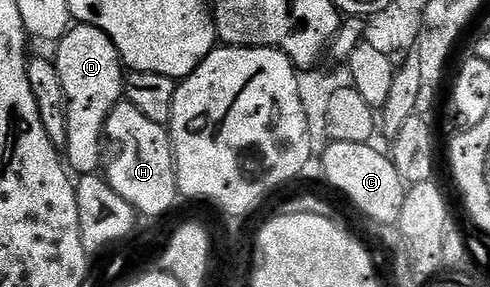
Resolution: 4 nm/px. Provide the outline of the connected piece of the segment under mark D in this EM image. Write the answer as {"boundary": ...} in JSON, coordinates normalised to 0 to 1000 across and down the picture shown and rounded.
{"boundary":[[[149,84],[112,171],[110,223],[127,289],[135,411],[135,498],[127,533],[149,606],[188,610],[202,592],[196,585],[204,575],[204,488],[210,495],[216,477],[216,415],[253,334],[257,230],[233,150],[200,108],[200,94]]]}

